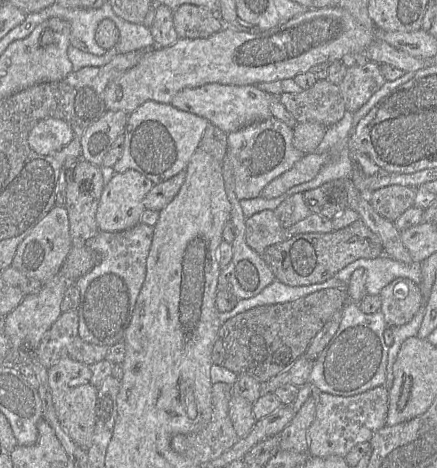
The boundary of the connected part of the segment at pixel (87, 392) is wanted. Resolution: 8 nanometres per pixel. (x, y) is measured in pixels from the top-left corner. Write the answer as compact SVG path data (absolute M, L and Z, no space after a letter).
M62 358L47 368L48 385L55 412L69 437L86 452L92 444L95 427L95 406L98 388L90 383L91 371L88 365Z

